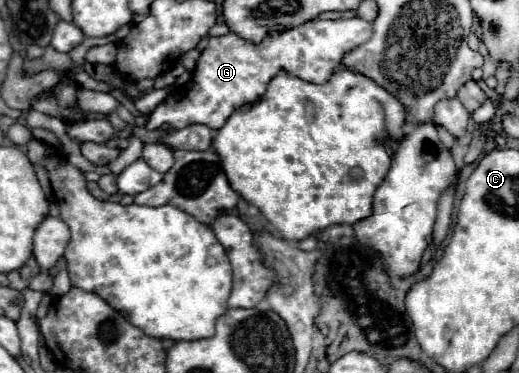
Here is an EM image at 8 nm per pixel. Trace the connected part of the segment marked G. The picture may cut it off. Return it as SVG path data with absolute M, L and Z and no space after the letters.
M313 18L287 30L267 32L259 42L245 40L235 32L229 32L227 36L213 36L201 52L191 80L177 88L173 96L167 96L149 114L145 128L157 130L161 124L169 124L179 130L189 124L205 124L219 130L237 108L257 102L265 94L269 80L279 70L287 70L289 74L313 84L325 84L331 74L339 70L343 56L365 44L371 34L373 24L363 18Z

